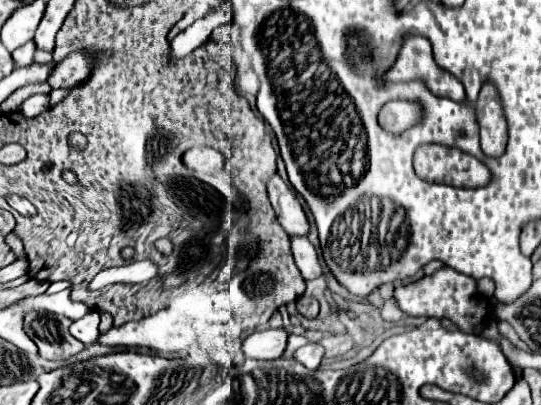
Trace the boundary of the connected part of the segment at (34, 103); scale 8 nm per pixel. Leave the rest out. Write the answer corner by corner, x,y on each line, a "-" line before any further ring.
37,94
37,96
31,96
31,98
27,98
23,104
21,104
21,114
23,116
27,116
27,118
33,118
33,116
37,116
37,114
41,114
41,112
45,112
47,108
49,108
49,94

